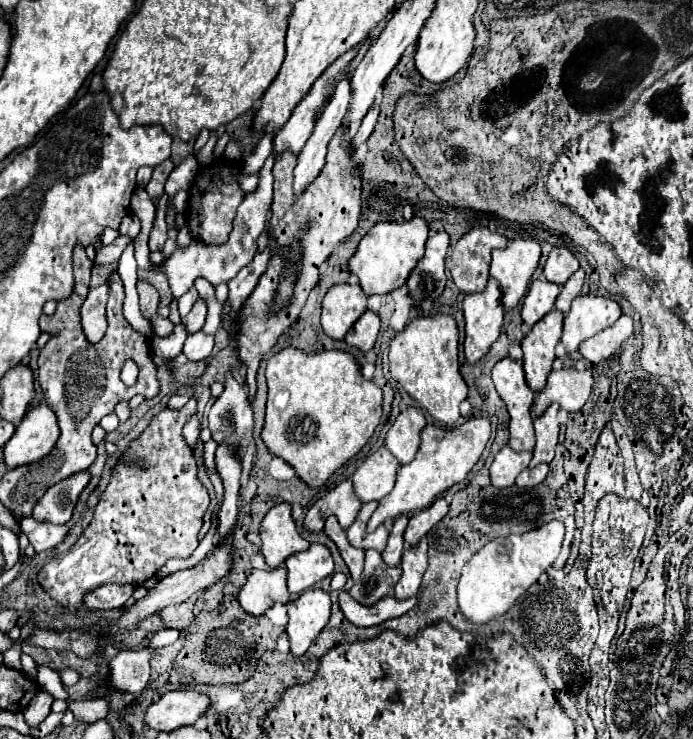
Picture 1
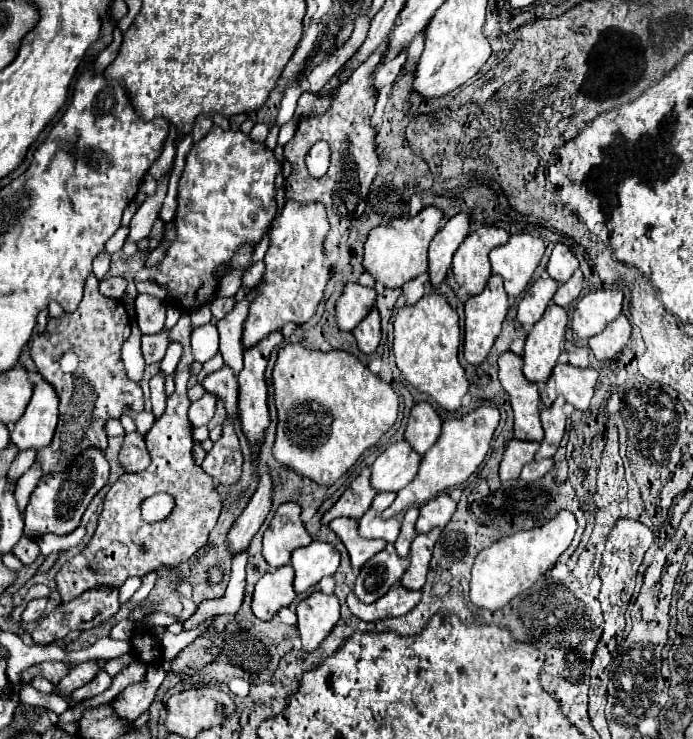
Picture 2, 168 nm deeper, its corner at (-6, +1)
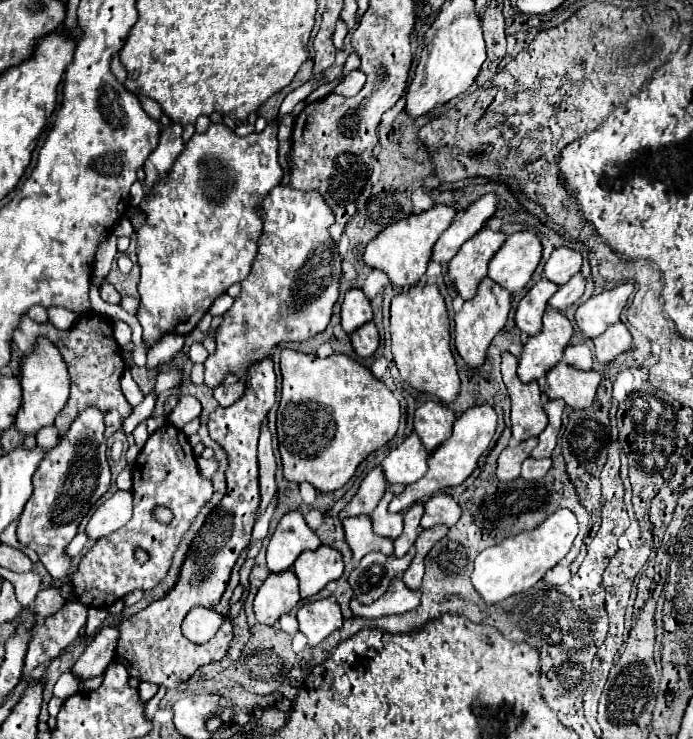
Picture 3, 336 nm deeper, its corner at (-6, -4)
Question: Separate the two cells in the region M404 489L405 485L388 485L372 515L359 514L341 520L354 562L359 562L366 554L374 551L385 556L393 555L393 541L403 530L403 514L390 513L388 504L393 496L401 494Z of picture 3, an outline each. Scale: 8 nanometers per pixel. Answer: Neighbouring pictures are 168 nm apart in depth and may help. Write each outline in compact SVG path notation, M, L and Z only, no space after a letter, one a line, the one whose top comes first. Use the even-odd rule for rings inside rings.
M388 485L385 494L382 495L380 502L372 511L371 522L373 530L378 536L390 538L393 541L402 534L403 530L403 514L390 513L388 504L393 496L401 494L405 489L405 485Z
M359 514L341 520L346 543L353 553L353 561L359 562L366 554L378 551L385 556L393 555L394 543L390 538L378 536L373 530L371 515Z

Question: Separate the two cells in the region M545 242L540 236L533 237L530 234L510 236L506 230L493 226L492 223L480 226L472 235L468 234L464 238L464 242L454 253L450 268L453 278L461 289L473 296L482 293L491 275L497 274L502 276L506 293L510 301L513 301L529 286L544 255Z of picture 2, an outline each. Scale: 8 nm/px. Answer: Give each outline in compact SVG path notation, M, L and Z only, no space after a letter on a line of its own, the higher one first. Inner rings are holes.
M493 224L478 227L468 234L453 255L451 271L456 283L468 295L478 295L486 288L492 273L489 254L492 249L506 244L510 235Z
M512 234L506 244L490 251L492 273L502 276L510 301L517 299L529 286L544 255L545 242L540 236Z

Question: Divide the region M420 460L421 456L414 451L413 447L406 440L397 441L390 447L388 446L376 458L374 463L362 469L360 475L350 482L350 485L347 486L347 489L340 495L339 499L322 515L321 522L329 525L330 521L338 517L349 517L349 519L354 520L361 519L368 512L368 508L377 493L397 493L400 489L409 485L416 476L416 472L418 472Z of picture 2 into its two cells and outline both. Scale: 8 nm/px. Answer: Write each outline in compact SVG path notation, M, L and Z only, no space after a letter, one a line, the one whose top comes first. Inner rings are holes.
M406 440L397 441L384 450L370 468L370 485L377 493L397 493L416 476L421 456Z
M369 467L362 469L360 475L350 482L339 499L322 515L321 522L329 525L330 521L338 517L361 519L377 495L370 485L370 474Z

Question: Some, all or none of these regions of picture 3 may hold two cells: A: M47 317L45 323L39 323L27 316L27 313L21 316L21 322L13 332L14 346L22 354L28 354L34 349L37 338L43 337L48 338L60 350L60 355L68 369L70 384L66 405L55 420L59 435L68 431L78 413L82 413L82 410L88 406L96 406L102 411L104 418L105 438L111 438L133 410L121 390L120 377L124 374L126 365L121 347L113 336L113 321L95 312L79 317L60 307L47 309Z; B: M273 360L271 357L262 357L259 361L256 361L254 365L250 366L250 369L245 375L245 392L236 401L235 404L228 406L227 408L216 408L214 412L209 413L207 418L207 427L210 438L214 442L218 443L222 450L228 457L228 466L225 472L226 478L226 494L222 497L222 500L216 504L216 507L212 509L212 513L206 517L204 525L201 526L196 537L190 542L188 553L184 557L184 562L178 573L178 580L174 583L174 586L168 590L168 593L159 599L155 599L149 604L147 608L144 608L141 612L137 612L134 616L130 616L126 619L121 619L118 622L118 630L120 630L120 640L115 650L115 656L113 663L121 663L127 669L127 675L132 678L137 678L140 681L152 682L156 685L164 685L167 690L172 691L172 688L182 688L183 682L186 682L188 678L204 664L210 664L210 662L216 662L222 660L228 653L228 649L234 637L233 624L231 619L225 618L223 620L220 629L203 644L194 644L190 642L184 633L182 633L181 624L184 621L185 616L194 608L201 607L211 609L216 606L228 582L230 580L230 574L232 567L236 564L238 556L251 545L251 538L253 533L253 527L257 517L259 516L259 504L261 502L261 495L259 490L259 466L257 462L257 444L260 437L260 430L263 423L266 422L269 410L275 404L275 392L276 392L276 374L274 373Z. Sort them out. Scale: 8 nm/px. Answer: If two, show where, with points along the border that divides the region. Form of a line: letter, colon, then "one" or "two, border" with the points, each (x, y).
A: two, border (79, 317), (70, 329), (59, 329), (48, 319)
B: one

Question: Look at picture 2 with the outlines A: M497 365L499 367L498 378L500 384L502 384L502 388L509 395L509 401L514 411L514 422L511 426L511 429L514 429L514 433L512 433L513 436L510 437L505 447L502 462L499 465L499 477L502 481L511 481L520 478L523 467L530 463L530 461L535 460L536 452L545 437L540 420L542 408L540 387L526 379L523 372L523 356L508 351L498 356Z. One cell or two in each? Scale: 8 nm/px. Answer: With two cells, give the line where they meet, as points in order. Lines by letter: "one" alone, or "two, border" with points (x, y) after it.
A: two, border (513, 436), (521, 440), (540, 442)

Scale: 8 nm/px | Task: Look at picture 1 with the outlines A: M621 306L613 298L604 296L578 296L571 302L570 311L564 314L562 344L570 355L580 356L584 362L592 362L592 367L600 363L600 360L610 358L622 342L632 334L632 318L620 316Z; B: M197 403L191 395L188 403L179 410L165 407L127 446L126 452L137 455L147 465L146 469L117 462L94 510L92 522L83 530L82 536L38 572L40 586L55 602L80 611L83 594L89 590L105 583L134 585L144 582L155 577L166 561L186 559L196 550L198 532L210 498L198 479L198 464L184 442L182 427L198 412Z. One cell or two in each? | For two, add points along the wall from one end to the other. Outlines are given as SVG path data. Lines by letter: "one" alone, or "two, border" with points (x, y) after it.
A: two, border (620, 317), (588, 337), (578, 347), (577, 353)
B: one

